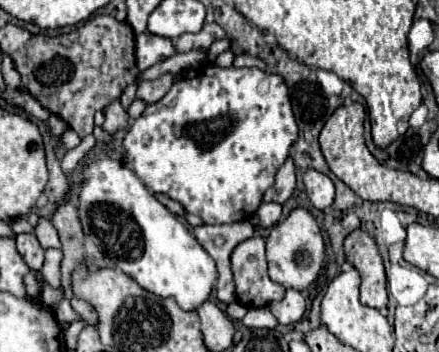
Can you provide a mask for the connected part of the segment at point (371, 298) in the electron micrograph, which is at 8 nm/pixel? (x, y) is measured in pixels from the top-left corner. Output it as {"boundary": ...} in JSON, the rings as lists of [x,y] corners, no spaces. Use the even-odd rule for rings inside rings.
{"boundary":[[[355,229],[345,237],[345,257],[361,273],[361,303],[381,309],[387,305],[387,279],[379,249],[365,231]]]}

